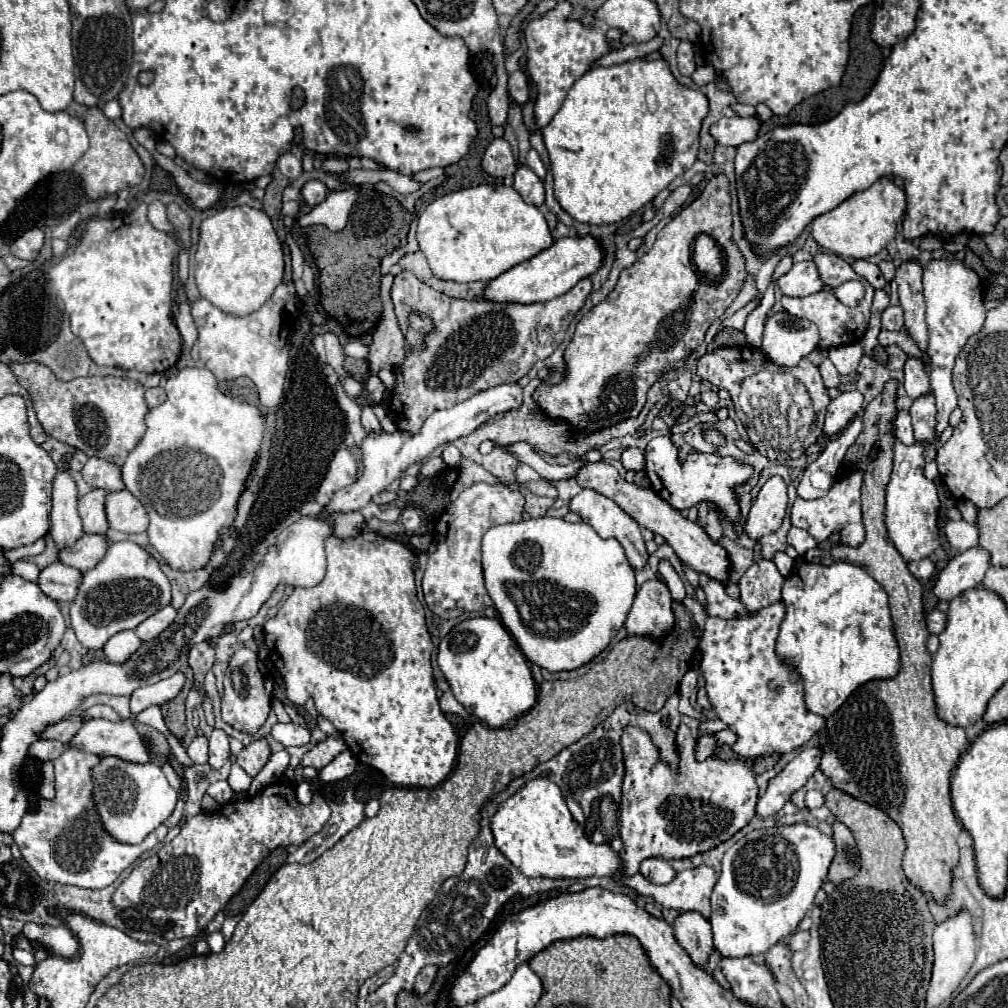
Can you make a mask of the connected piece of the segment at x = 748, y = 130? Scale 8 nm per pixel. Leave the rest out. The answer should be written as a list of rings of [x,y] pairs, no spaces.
[[[731,116],[721,118],[715,126],[711,126],[711,134],[721,146],[739,146],[743,142],[751,142],[757,138],[761,122],[757,118]]]

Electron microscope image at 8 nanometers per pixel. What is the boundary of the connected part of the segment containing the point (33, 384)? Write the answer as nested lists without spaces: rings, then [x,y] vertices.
[[[11,362],[9,368],[13,370],[19,384],[29,392],[45,432],[85,452],[87,456],[123,464],[127,454],[145,434],[145,416],[149,408],[143,400],[145,388],[135,380],[119,376],[87,376],[61,382],[45,364],[39,362]]]

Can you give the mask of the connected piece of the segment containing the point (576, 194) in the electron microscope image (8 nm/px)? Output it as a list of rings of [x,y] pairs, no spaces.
[[[637,58],[637,60],[613,64],[613,66],[595,66],[595,68],[591,68],[587,74],[583,74],[571,86],[571,90],[569,90],[563,106],[559,108],[559,112],[541,130],[545,148],[547,148],[549,158],[551,158],[551,174],[553,174],[553,180],[555,180],[555,198],[559,200],[559,204],[563,206],[563,210],[567,210],[577,222],[587,222],[587,224],[615,224],[615,222],[631,216],[633,212],[637,212],[643,206],[647,206],[661,190],[665,190],[669,186],[669,182],[673,182],[673,178],[681,176],[685,170],[689,170],[693,166],[693,162],[697,160],[697,152],[699,152],[699,130],[701,130],[701,122],[703,122],[703,118],[707,114],[709,114],[709,100],[707,100],[707,96],[701,90],[693,90],[693,88],[683,86],[673,76],[673,72],[669,68],[669,62],[665,58],[659,58],[659,60]]]

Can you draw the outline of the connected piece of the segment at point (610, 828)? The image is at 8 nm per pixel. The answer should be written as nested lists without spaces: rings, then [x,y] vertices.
[[[605,796],[601,800],[601,832],[605,834],[607,840],[615,838],[619,834],[619,810],[617,810],[617,804],[613,802],[611,796]]]

